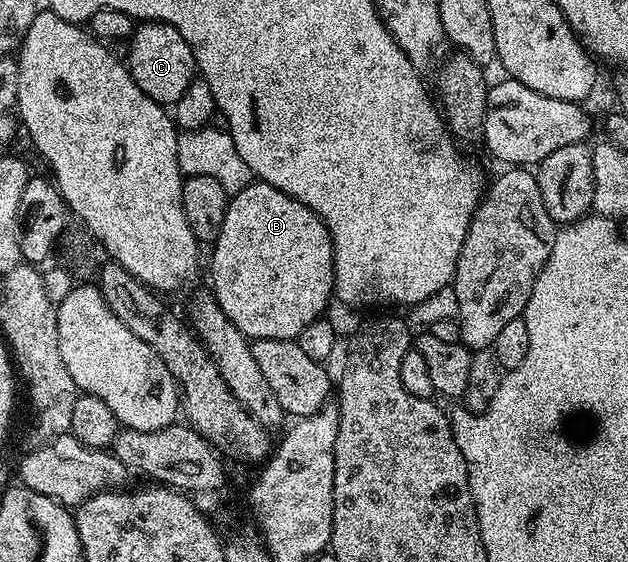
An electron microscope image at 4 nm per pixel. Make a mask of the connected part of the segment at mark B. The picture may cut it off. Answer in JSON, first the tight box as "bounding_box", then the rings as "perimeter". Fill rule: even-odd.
{"bounding_box":[210,181,336,340],"perimeter":[[[253,181],[248,187],[242,189],[241,192],[229,198],[226,217],[222,221],[222,229],[218,233],[218,237],[211,251],[212,284],[210,284],[210,290],[212,294],[215,295],[218,305],[222,309],[222,313],[226,313],[226,317],[230,317],[230,321],[233,325],[237,327],[243,335],[248,336],[249,340],[299,340],[302,329],[306,329],[306,325],[310,325],[315,319],[321,318],[321,316],[325,314],[324,310],[327,309],[328,302],[333,302],[334,288],[336,286],[336,282],[334,281],[334,257],[332,256],[332,238],[326,229],[326,225],[312,210],[306,205],[302,205],[302,201],[298,201],[294,197],[282,193],[282,189],[274,189],[274,185]]]}

